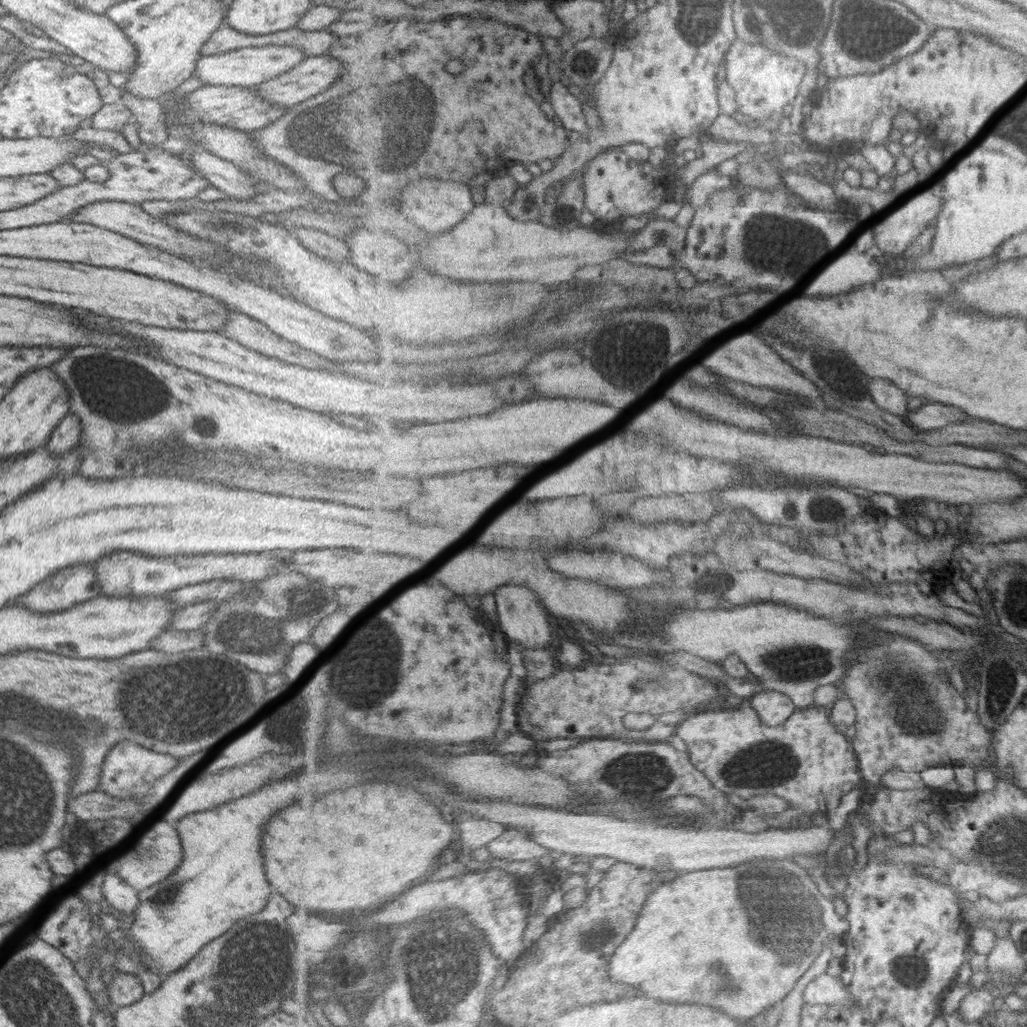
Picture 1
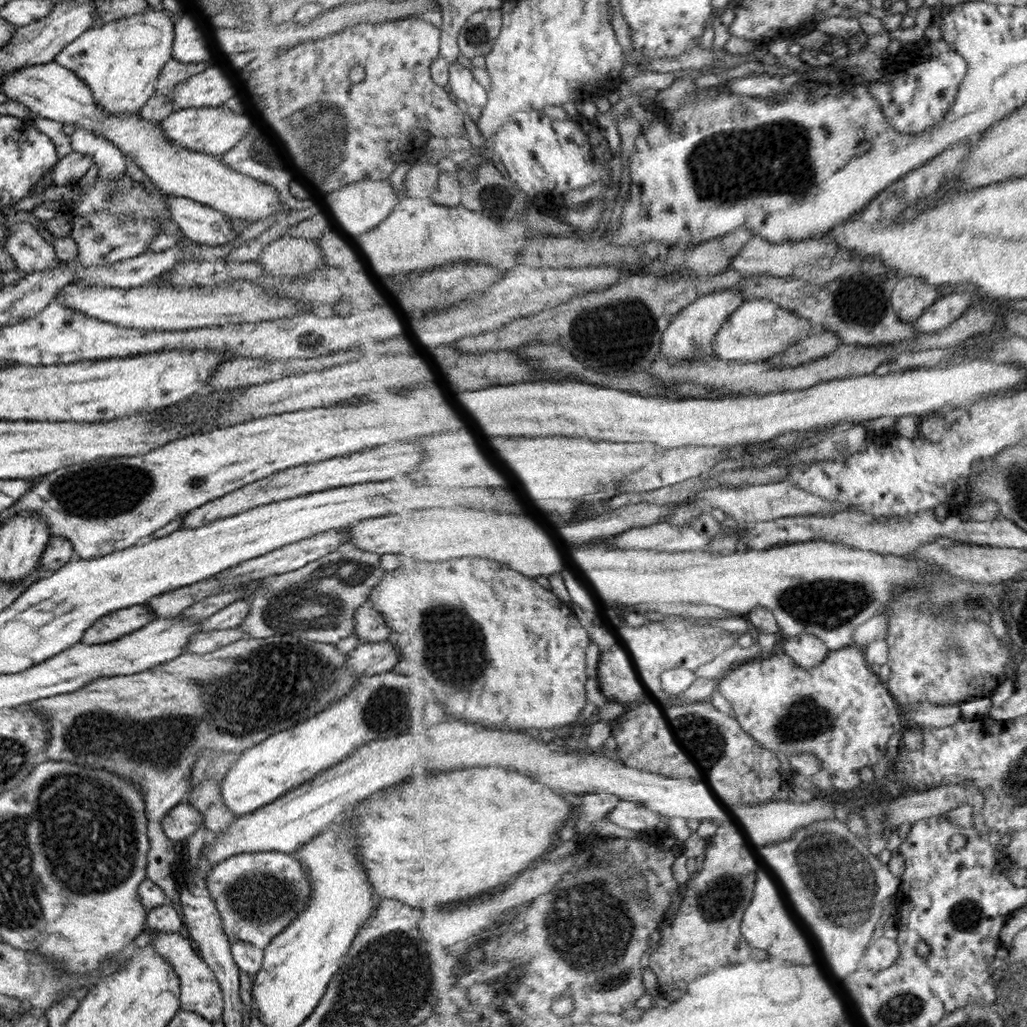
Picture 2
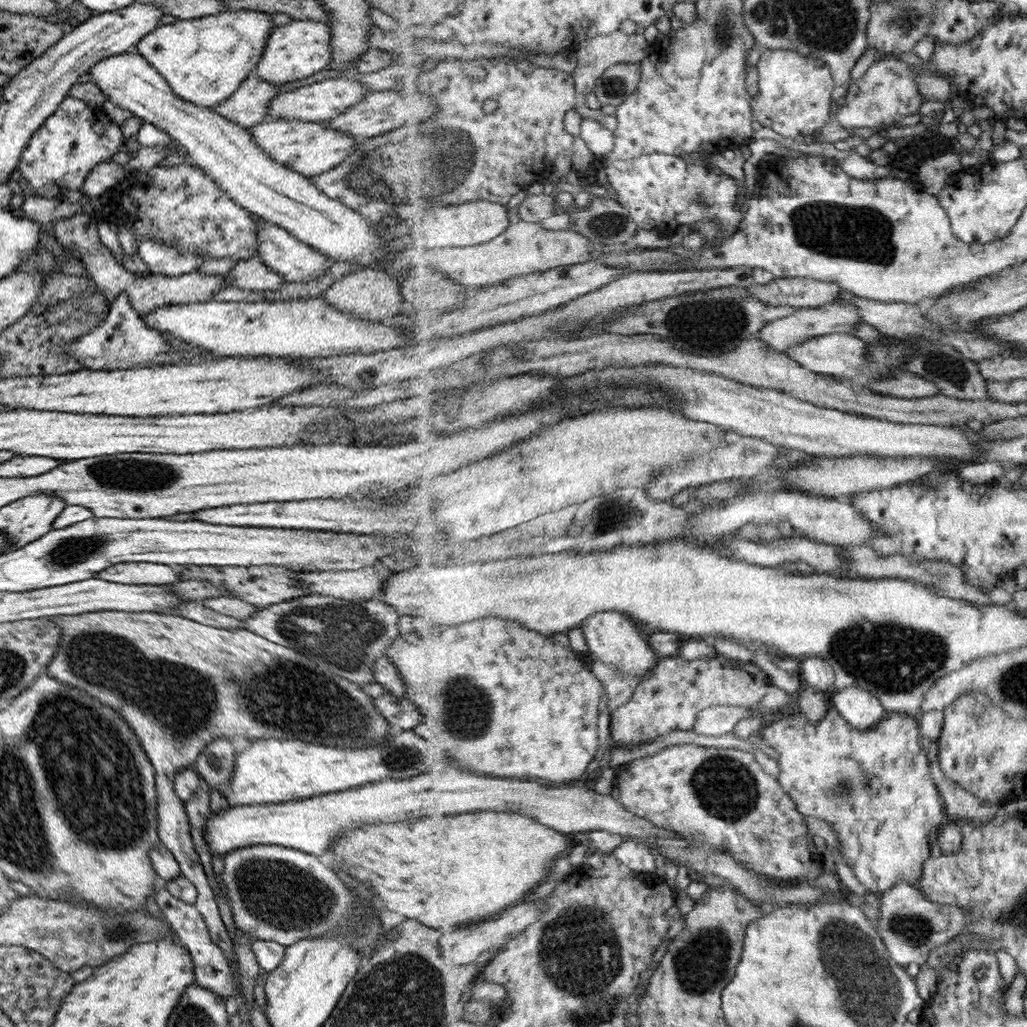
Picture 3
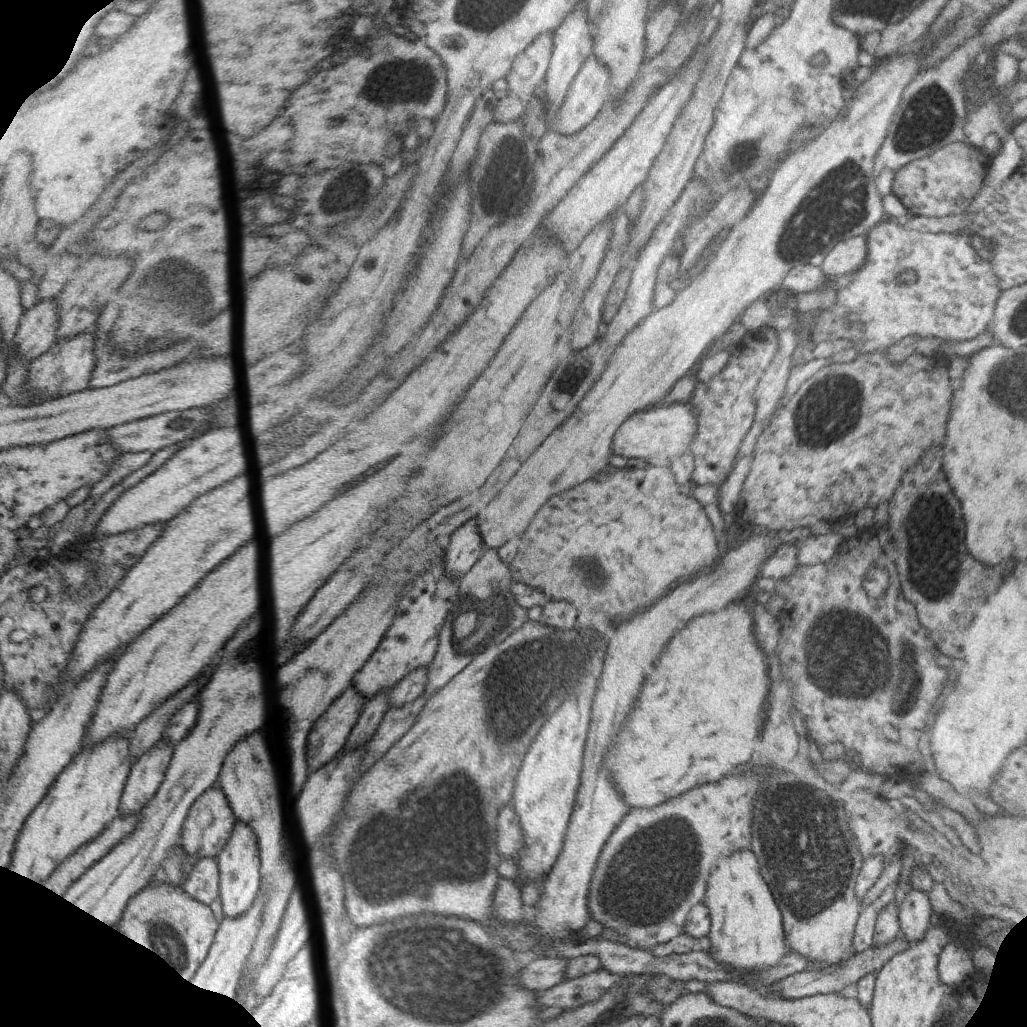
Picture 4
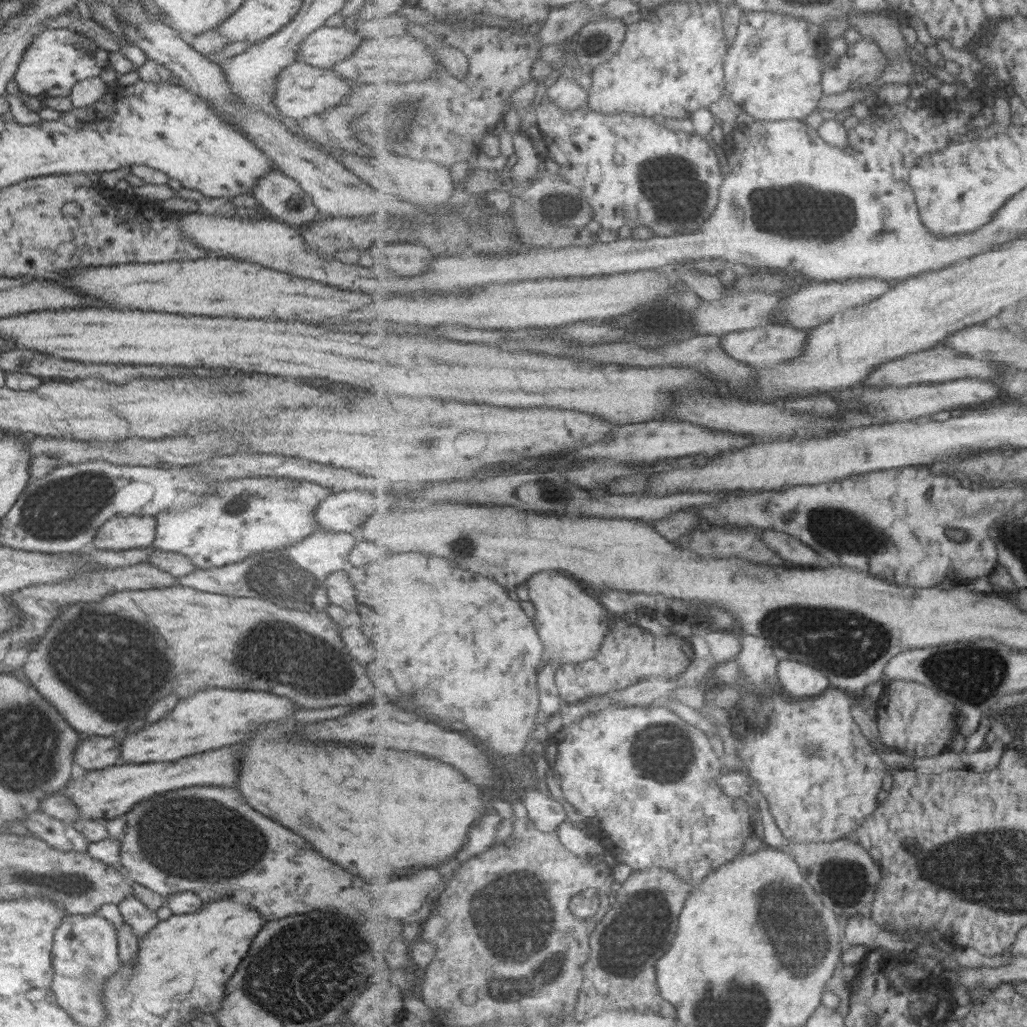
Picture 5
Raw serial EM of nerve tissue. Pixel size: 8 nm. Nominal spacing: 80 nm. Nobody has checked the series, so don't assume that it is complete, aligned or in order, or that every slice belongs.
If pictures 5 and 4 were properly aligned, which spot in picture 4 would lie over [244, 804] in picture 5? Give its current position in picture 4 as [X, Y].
[640, 816]

